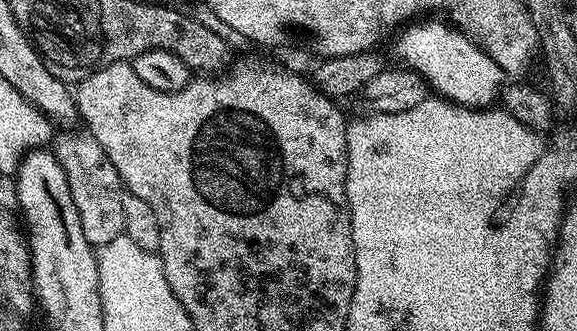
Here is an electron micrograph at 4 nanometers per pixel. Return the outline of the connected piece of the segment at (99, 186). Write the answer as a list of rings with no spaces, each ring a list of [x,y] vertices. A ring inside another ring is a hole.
[[[88,132],[80,133],[58,133],[52,139],[51,149],[67,176],[67,184],[71,188],[71,200],[75,200],[75,212],[79,212],[79,224],[83,224],[83,234],[93,247],[100,248],[124,235],[123,187],[119,172],[115,172],[115,164],[111,164],[99,140],[95,140]]]

